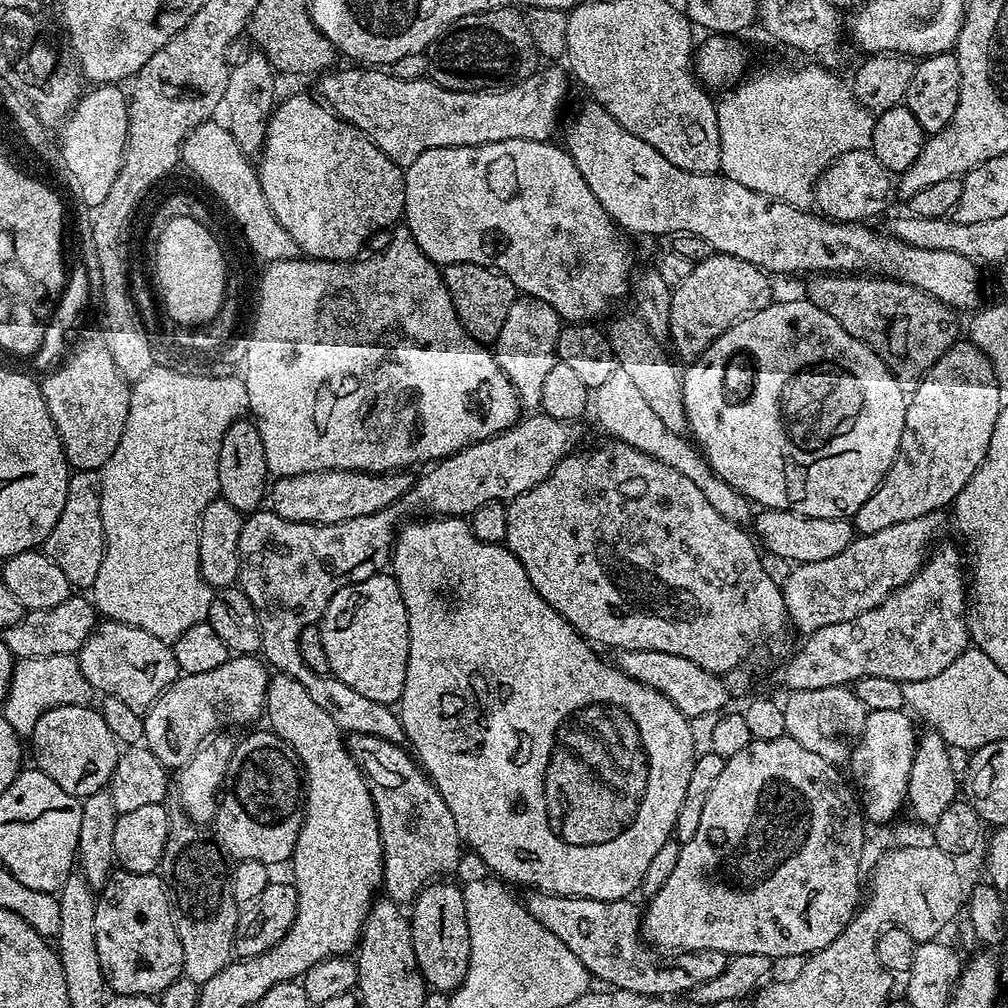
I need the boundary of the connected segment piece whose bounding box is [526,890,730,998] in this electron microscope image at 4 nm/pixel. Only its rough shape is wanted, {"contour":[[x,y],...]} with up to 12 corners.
{"contour":[[529,891],[526,907],[589,977],[676,998],[728,969],[728,953],[652,965],[635,899]]}

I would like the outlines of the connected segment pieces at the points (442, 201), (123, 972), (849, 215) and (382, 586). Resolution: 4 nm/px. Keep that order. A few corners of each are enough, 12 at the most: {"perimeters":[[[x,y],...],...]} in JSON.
{"perimeters":[[[556,142],[435,148],[403,219],[592,322],[632,252]],[[116,870],[94,910],[98,962],[117,996],[182,975],[156,874]],[[866,148],[818,178],[814,204],[829,220],[868,222],[894,180]],[[391,574],[347,584],[318,625],[328,670],[395,705],[408,615]]]}

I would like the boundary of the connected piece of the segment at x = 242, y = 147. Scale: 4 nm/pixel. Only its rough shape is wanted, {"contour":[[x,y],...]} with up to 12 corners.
{"contour":[[259,50],[229,71],[223,100],[239,150],[262,149],[276,71]]}

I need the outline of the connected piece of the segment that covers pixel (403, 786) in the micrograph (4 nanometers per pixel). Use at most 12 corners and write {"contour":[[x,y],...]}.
{"contour":[[357,732],[384,855],[411,905],[451,877],[454,814],[407,747]]}

